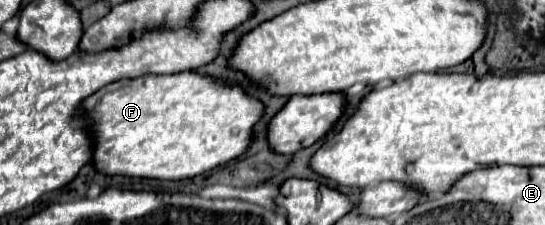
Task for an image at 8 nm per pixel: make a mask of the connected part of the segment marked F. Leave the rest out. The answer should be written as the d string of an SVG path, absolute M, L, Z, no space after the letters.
M199 72L179 74L145 74L139 78L117 80L105 86L83 106L91 120L93 136L97 138L97 150L93 164L103 174L183 180L213 170L225 162L231 162L247 152L253 144L253 128L265 114L265 104L255 96L249 96L241 84L225 78L205 76Z

